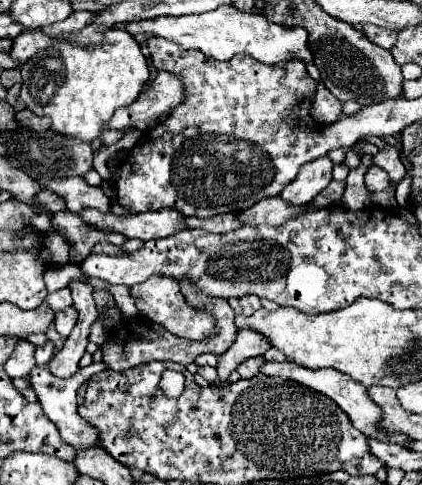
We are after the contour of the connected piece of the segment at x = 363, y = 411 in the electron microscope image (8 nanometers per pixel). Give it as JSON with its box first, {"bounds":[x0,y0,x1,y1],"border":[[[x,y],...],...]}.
{"bounds":[260,362,380,430],"border":[[[264,362],[260,366],[260,372],[266,376],[274,376],[274,378],[282,378],[282,380],[294,380],[300,382],[306,388],[312,388],[324,396],[328,396],[330,400],[334,400],[352,420],[352,424],[358,430],[372,430],[372,422],[376,422],[376,418],[380,418],[380,408],[374,404],[374,400],[368,396],[368,390],[364,386],[360,386],[360,382],[348,378],[346,374],[340,374],[338,370],[332,368],[322,368],[322,370],[308,370],[302,366],[296,366],[292,362]]]}

